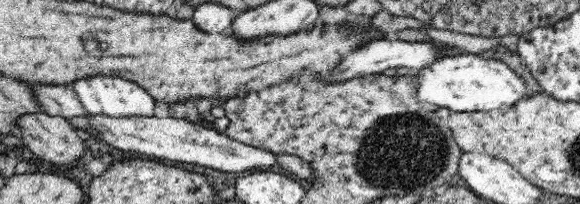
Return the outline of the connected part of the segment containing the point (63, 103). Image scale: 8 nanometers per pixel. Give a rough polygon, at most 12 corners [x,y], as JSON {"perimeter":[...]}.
{"perimeter":[[34,84],[43,112],[90,118],[70,85]]}

